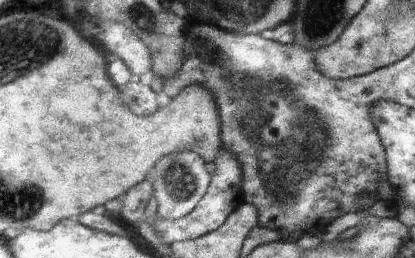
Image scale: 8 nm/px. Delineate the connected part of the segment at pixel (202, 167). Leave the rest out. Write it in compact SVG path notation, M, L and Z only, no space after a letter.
M190 150L172 152L170 156L158 160L158 166L154 168L156 182L153 192L157 200L158 210L155 216L157 220L178 220L196 208L212 180L212 176L206 170L206 164L208 162L200 154Z

